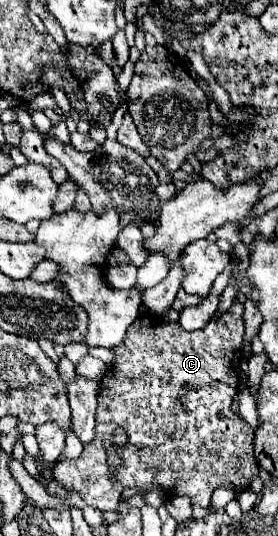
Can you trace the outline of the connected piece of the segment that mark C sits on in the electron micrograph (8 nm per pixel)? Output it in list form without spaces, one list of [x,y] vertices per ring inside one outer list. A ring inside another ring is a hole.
[[[232,304],[226,314],[212,318],[196,332],[186,332],[178,322],[166,322],[160,316],[138,316],[128,328],[124,342],[114,348],[116,362],[106,370],[100,382],[96,438],[84,446],[80,458],[58,462],[52,476],[66,490],[80,494],[88,506],[98,510],[116,510],[124,488],[164,490],[166,496],[188,496],[192,504],[200,504],[202,508],[210,506],[210,496],[216,488],[228,488],[234,494],[250,488],[250,482],[260,476],[252,450],[254,428],[232,410],[232,400],[238,394],[240,382],[238,360],[242,356],[244,340],[242,312],[242,304]],[[118,428],[128,436],[124,446],[116,446],[114,442]],[[106,442],[110,442],[122,458],[122,464],[116,470],[108,466]]]

